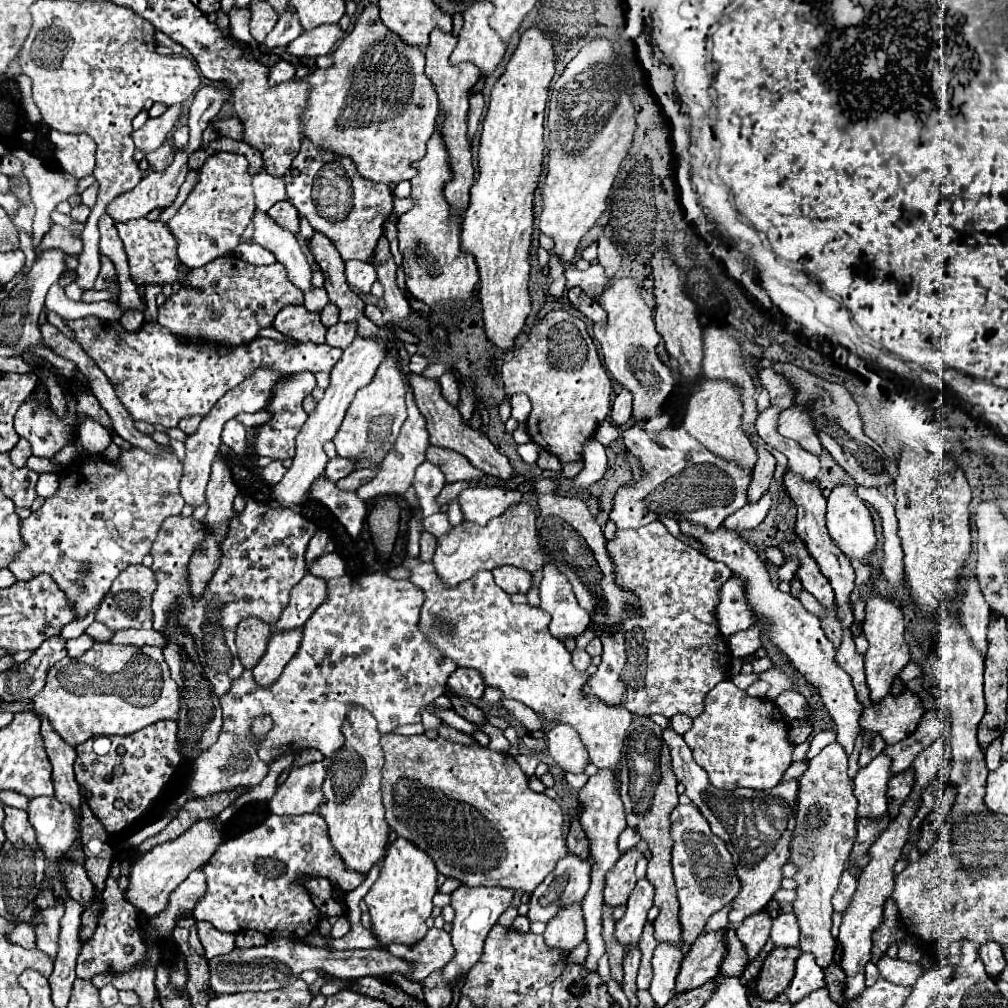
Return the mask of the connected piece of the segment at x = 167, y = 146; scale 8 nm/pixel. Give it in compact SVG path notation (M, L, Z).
M168 141L162 143L162 147L158 147L156 151L152 151L152 153L146 155L146 159L150 163L150 169L152 171L164 171L172 163L174 153L176 153L176 149L174 149L172 143L168 143Z

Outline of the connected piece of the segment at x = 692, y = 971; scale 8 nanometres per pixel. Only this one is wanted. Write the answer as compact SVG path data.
M710 931L698 937L698 941L686 953L680 973L676 977L676 993L696 989L710 981L718 973L722 959L726 957L726 931Z

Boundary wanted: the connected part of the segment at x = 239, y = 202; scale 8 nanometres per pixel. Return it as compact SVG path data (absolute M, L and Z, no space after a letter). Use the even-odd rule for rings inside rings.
M218 153L206 159L196 187L190 191L188 199L182 203L176 215L168 221L168 227L178 241L178 257L184 265L194 269L222 255L234 253L256 211L250 181L252 177L248 173L246 157L236 153Z

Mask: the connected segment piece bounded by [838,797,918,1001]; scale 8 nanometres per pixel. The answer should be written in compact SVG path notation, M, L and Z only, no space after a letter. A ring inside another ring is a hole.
M908 797L906 803L902 803L900 813L896 819L890 821L888 829L876 839L876 843L870 847L870 863L862 869L862 875L858 879L856 893L852 897L852 903L848 911L844 913L842 925L840 925L840 935L838 941L842 945L842 969L846 973L846 991L844 997L856 999L864 989L864 965L870 961L870 951L872 951L872 933L880 927L882 923L882 913L884 913L884 903L892 895L892 885L894 885L894 863L900 859L902 849L908 841L910 835L910 821L916 815L918 803Z

